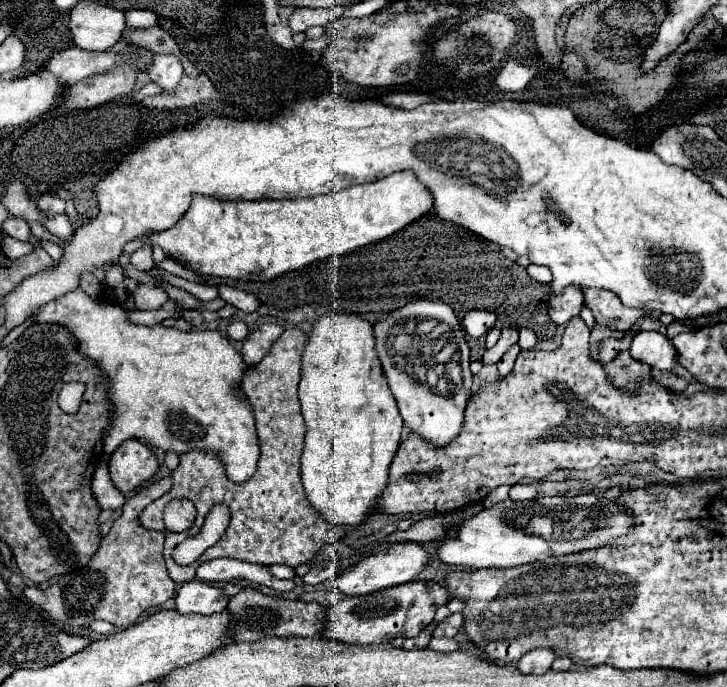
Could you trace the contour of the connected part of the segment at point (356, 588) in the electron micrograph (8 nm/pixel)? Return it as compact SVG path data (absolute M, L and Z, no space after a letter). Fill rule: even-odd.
M413 542L393 544L387 552L385 550L373 552L365 560L343 570L337 576L335 584L337 584L339 592L343 592L347 596L363 596L363 594L377 592L381 588L391 588L391 586L415 580L415 576L425 568L425 564L427 564L427 552L425 552L425 548L421 548L421 544L413 544Z

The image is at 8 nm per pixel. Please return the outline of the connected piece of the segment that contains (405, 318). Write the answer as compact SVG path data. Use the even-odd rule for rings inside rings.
M409 302L385 318L375 322L377 356L385 380L397 400L399 412L411 432L421 434L427 442L441 446L457 438L463 424L465 404L471 392L471 370L469 370L469 342L461 328L453 308L443 302L433 302L431 310L423 312L425 320L433 318L437 324L433 332L419 334L417 326L421 318L415 314L415 302Z

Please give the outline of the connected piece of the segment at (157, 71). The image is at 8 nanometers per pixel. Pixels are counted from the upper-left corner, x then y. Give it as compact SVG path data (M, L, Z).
M155 54L153 64L149 64L147 68L147 74L153 84L163 88L163 92L171 92L181 80L183 66L173 54Z

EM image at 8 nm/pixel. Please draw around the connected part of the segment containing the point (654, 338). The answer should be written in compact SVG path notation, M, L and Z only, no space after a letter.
M639 332L631 344L631 356L637 362L669 372L673 372L673 364L677 362L677 350L661 332Z

